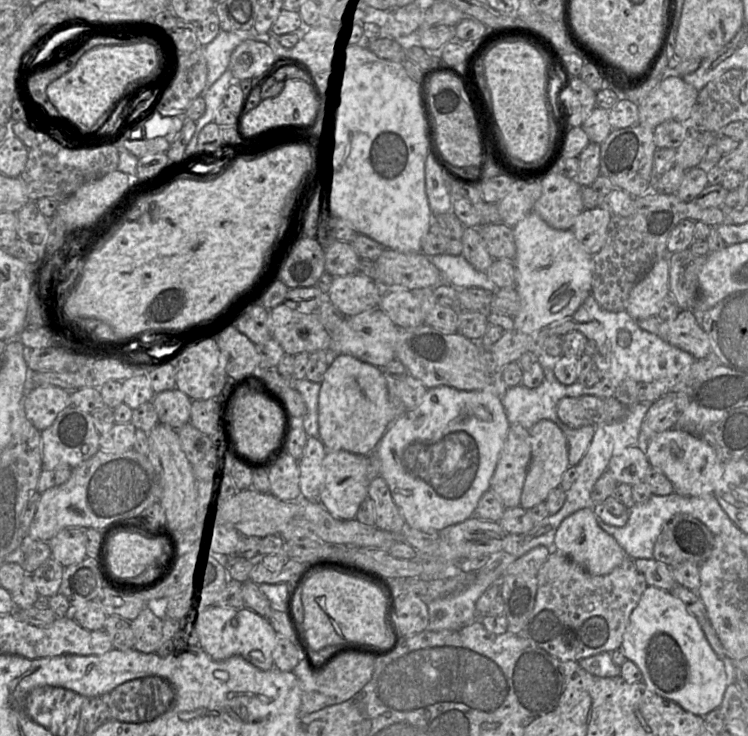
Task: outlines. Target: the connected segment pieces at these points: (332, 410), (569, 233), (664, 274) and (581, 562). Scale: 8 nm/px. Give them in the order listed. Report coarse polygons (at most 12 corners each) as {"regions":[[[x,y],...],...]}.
{"regions":[[[334,356],[318,397],[327,452],[367,455],[406,408],[383,370]],[[531,212],[513,228],[516,331],[569,320],[593,263]],[[667,258],[630,292],[625,310],[636,321],[657,316],[669,293]],[[592,508],[566,517],[553,549],[591,575],[610,573],[625,551]]]}

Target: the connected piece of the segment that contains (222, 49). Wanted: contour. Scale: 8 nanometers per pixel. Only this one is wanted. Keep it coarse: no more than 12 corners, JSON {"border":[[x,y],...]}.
{"border":[[253,27],[221,30],[204,46],[208,68],[205,91],[228,69],[233,50],[255,40]]}

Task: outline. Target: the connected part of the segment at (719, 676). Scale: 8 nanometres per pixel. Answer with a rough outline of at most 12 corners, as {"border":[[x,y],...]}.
{"border":[[646,588],[619,649],[651,692],[704,717],[729,685],[698,620]]}

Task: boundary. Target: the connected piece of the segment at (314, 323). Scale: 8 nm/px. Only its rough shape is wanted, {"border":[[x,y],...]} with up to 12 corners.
{"border":[[269,310],[272,338],[292,356],[328,350],[317,313]]}

